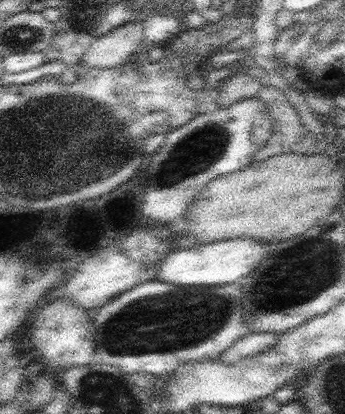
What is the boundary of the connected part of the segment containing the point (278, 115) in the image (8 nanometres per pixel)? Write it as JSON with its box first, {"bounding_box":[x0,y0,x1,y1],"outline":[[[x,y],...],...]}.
{"bounding_box":[251,83,317,163],"outline":[[[268,83],[255,96],[270,109],[273,130],[268,144],[255,154],[251,163],[265,161],[283,153],[313,155],[317,152],[314,135],[305,129],[297,107],[293,107],[281,90]]]}

